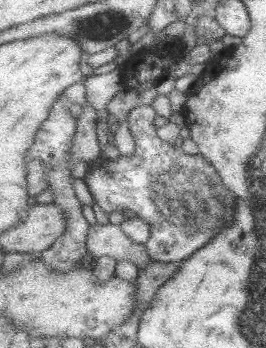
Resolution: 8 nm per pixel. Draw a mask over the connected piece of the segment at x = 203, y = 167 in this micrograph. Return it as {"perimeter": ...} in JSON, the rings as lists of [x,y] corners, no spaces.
{"perimeter":[[[155,106],[135,108],[129,118],[137,147],[134,156],[97,164],[88,171],[87,184],[107,214],[131,209],[151,225],[152,237],[146,245],[154,261],[185,262],[235,224],[238,197],[226,188],[219,169],[205,156],[191,156],[159,136],[158,116]]]}

